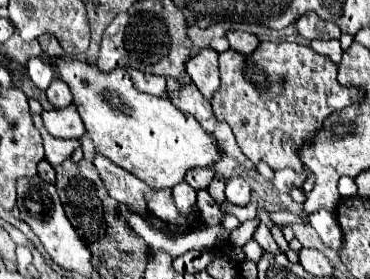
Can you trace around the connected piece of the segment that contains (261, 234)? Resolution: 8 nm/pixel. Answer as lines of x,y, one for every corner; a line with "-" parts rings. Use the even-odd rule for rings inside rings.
259,223
259,225
257,225
257,229
255,229
255,233
253,233
253,239
261,245
261,249
263,249
263,251
269,251
269,253
277,253
277,251
279,251
277,243
273,241
273,237
271,237
269,229
267,229
263,223

